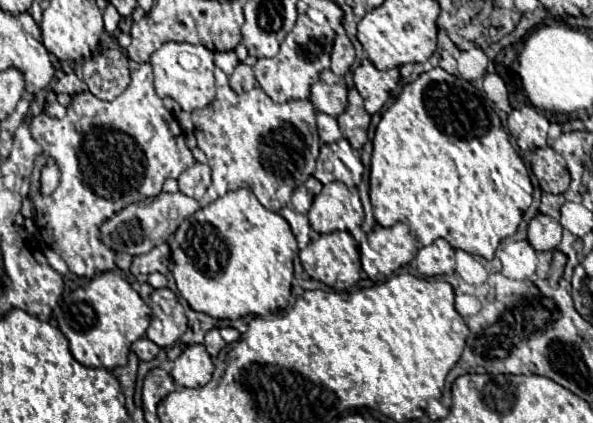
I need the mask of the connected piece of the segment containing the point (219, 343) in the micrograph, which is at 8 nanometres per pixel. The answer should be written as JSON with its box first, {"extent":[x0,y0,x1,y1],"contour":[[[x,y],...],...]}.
{"extent":[205,329,227,359],"contour":[[[211,329],[207,335],[205,335],[205,347],[207,347],[207,353],[215,359],[217,357],[217,353],[225,347],[227,343],[225,343],[225,339],[221,337],[221,333],[219,333],[219,329]]]}

